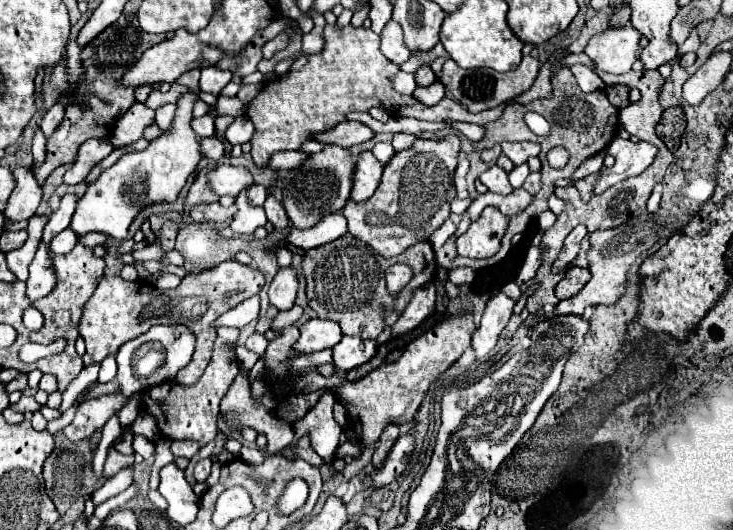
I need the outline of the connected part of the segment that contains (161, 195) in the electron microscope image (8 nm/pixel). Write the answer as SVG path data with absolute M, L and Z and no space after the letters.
M187 92L177 102L177 114L173 120L173 128L167 134L161 134L157 140L149 144L143 152L133 152L121 156L111 168L107 168L93 184L89 184L87 192L77 202L71 230L75 234L87 232L103 232L117 240L125 240L129 224L133 222L139 208L153 202L173 202L181 188L185 186L187 176L197 168L202 155L199 154L199 136L191 130L191 110L197 100L197 94Z

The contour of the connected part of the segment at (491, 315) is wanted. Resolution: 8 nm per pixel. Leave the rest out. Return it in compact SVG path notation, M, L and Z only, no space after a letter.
M499 292L497 296L493 296L487 302L481 324L473 334L473 350L475 350L477 358L483 358L497 346L499 334L507 326L509 318L513 314L513 306L515 306L515 302L509 296L505 296L503 292Z

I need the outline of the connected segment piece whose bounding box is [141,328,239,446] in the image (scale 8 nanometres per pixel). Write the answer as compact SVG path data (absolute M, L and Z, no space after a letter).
M219 328L217 330L213 358L211 358L205 374L193 386L169 382L169 384L159 384L157 388L151 388L149 392L145 392L141 396L143 408L157 418L157 426L163 436L167 436L171 440L195 440L201 446L209 444L217 436L219 402L239 372L239 364L235 358L237 336L239 336L237 328Z

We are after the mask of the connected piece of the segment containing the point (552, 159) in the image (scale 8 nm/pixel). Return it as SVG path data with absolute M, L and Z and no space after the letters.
M553 148L551 152L549 152L549 164L553 166L553 168L563 168L565 166L565 162L567 162L567 150L565 148Z

